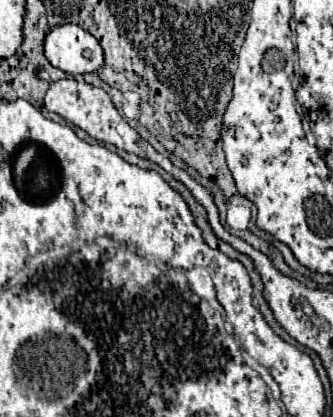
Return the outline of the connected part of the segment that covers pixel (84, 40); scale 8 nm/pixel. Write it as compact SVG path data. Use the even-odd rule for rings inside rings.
M77 24L53 28L45 38L45 56L55 68L71 76L97 72L103 66L99 42Z

